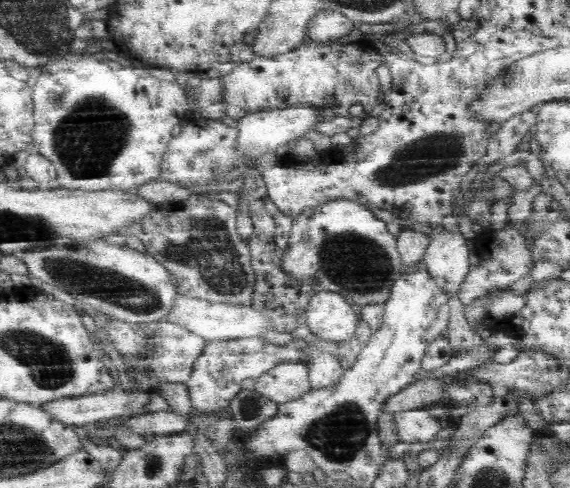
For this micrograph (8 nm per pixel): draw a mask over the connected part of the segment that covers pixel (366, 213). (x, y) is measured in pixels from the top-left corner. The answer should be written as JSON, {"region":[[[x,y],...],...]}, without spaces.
{"region":[[[338,197],[324,199],[322,203],[305,208],[293,220],[289,248],[282,256],[281,266],[286,273],[305,284],[308,277],[315,277],[321,289],[343,295],[359,312],[364,305],[385,303],[403,265],[400,252],[397,250],[396,225],[391,219],[378,214],[373,208],[358,200]]]}

